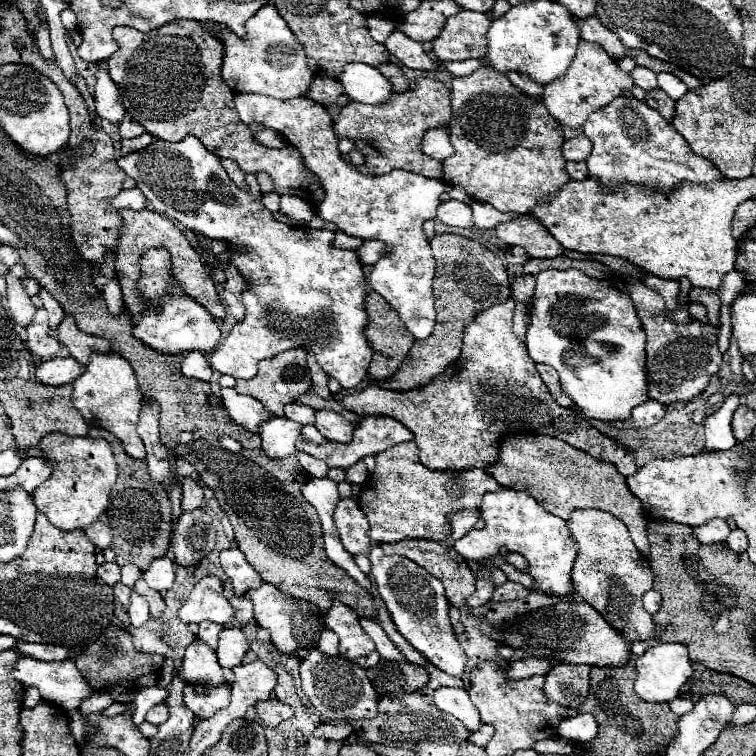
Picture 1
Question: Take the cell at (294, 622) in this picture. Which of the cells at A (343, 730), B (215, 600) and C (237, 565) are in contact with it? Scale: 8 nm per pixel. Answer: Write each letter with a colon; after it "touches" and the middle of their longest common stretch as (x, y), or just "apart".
A: apart
B: apart
C: touches (255, 588)

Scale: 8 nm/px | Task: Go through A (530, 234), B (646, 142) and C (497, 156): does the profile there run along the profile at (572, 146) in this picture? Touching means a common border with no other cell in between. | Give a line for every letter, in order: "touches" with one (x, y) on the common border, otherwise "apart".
A: apart
B: touches (591, 142)
C: touches (561, 150)

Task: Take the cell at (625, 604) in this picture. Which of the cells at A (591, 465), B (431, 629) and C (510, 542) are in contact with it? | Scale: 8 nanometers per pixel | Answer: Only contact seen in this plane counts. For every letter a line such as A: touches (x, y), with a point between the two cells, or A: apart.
A: touches (614, 517)
B: apart
C: touches (574, 558)

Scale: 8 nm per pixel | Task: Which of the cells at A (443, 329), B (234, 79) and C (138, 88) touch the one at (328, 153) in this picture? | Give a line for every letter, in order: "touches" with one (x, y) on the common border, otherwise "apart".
A: touches (431, 292)
B: touches (268, 95)
C: touches (310, 171)

